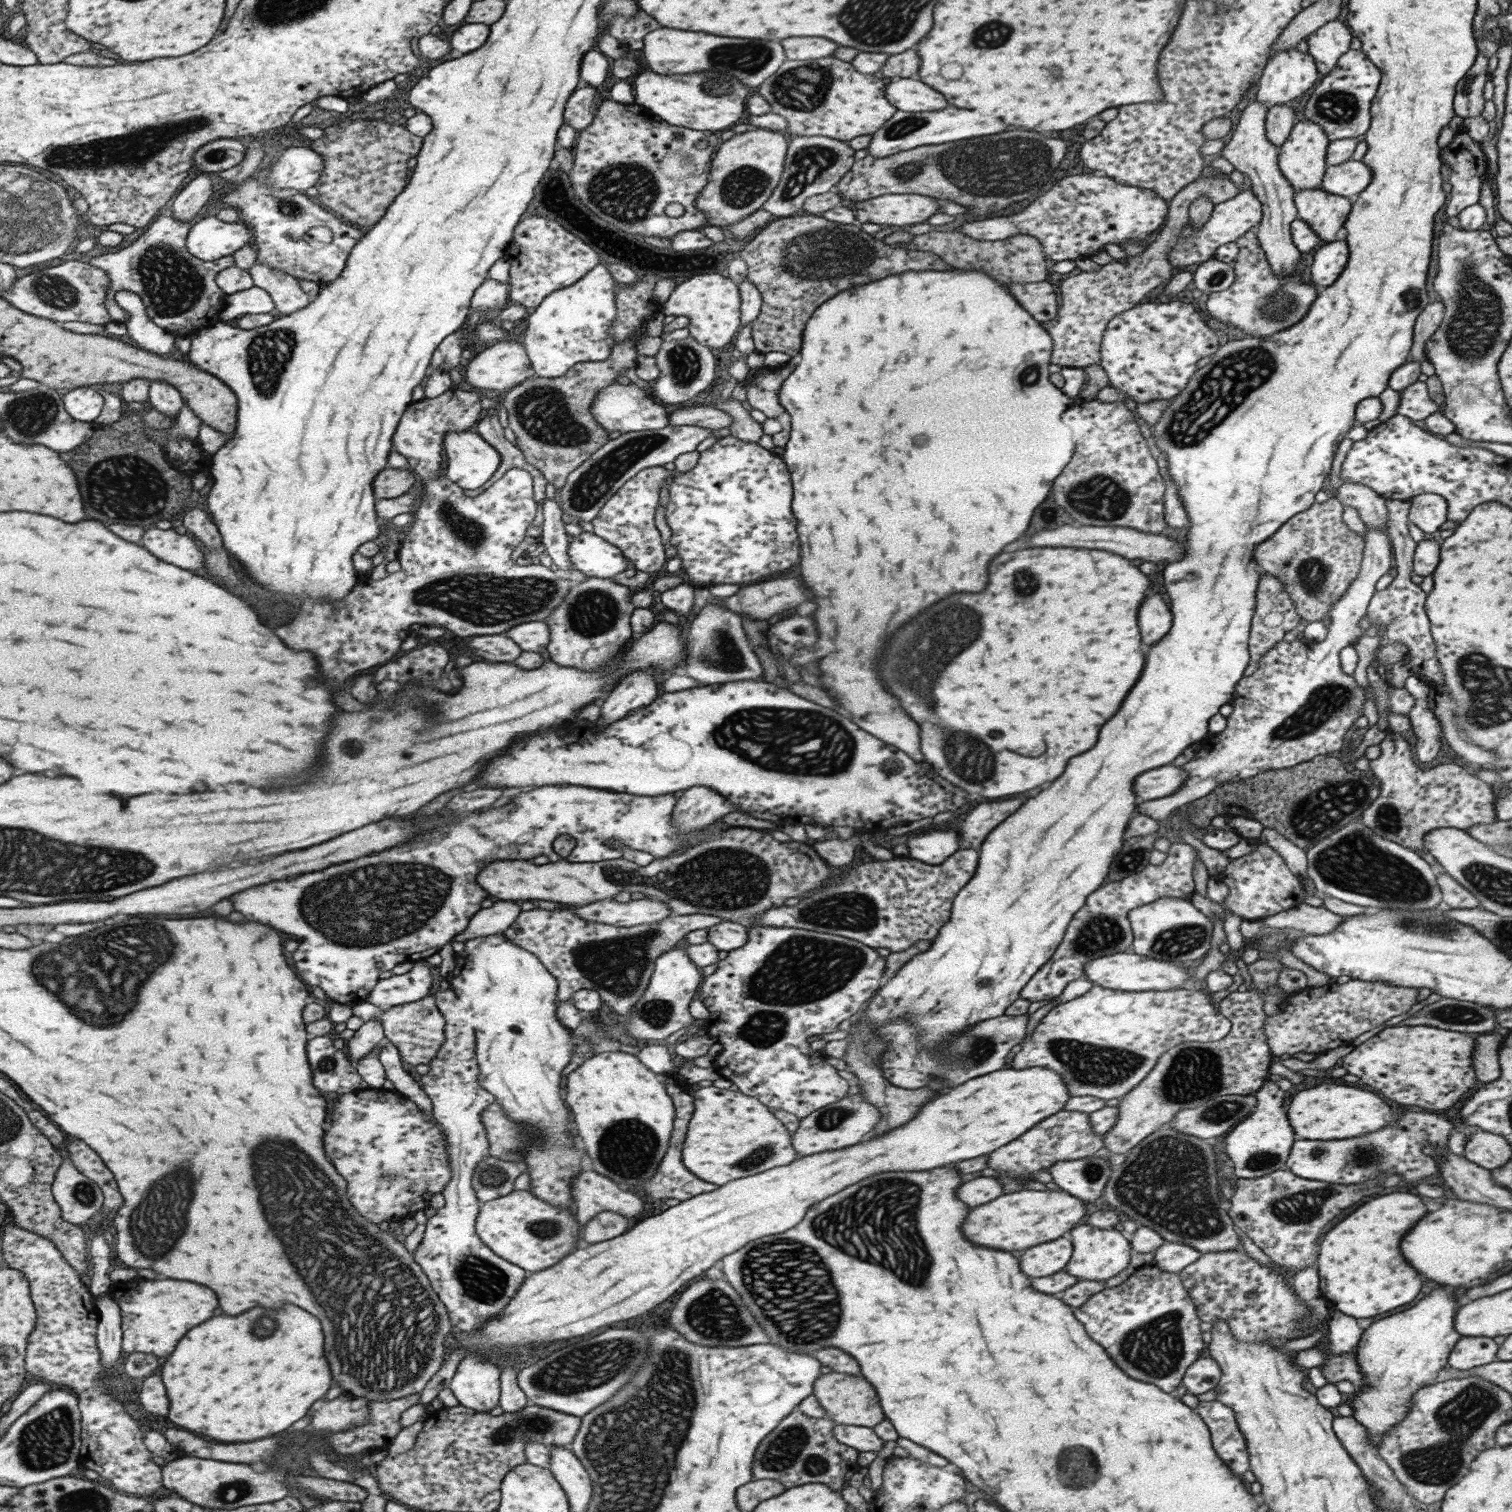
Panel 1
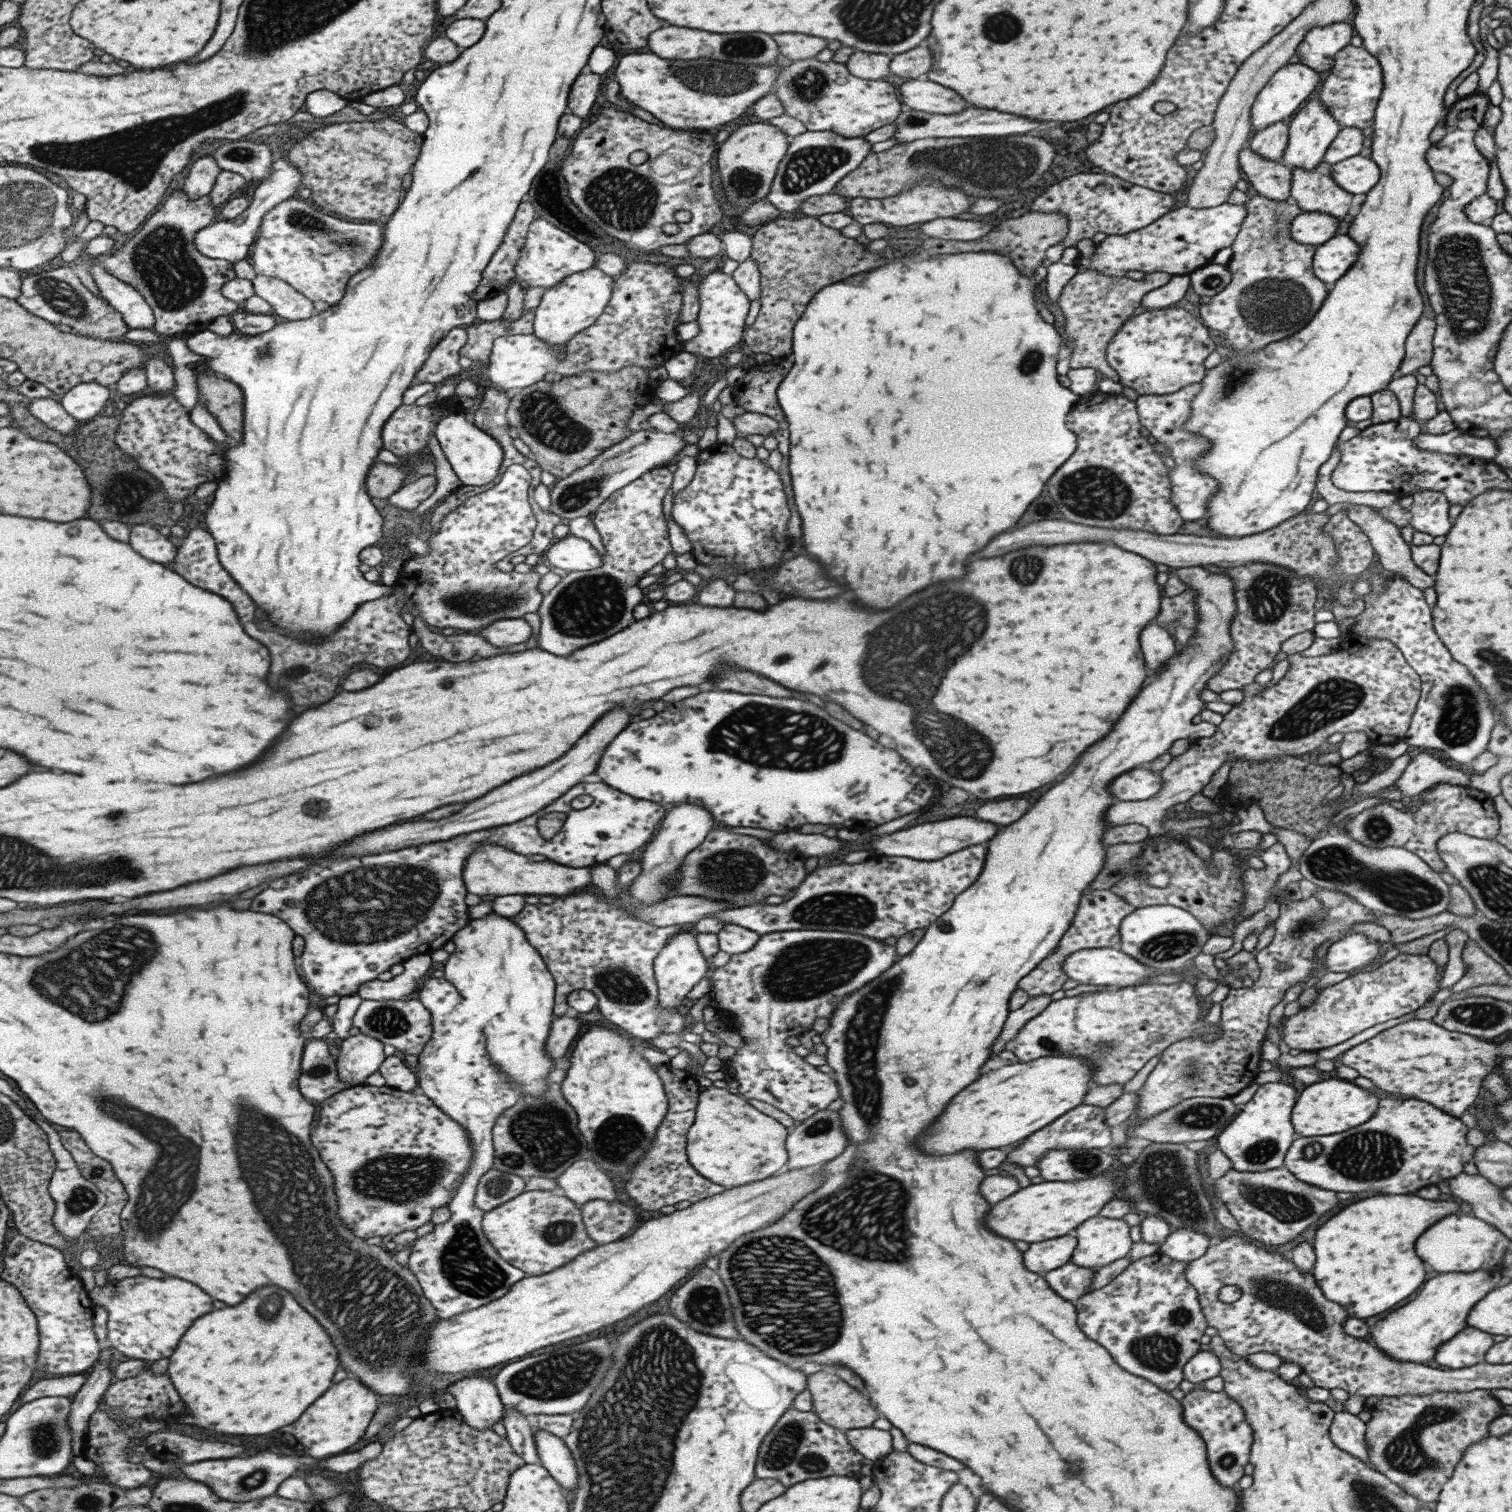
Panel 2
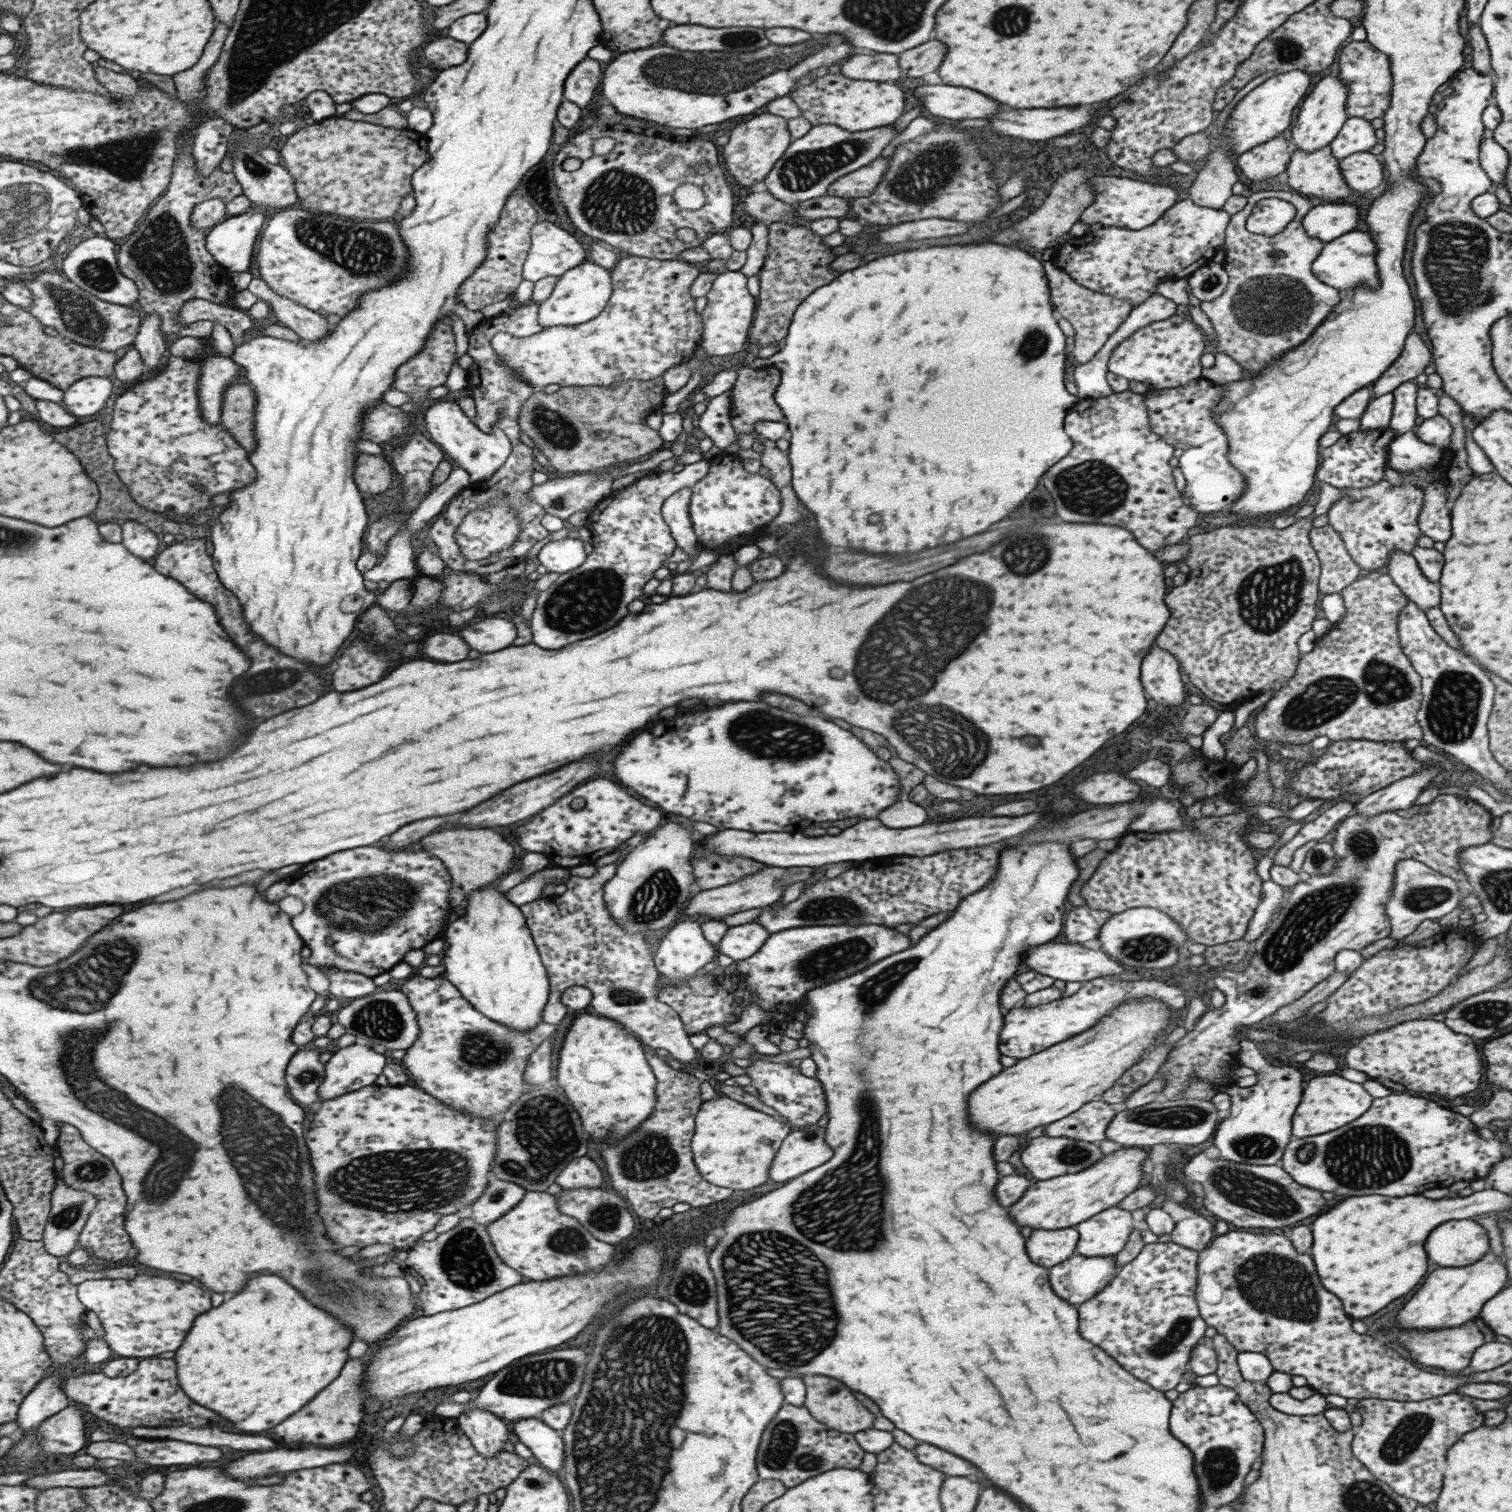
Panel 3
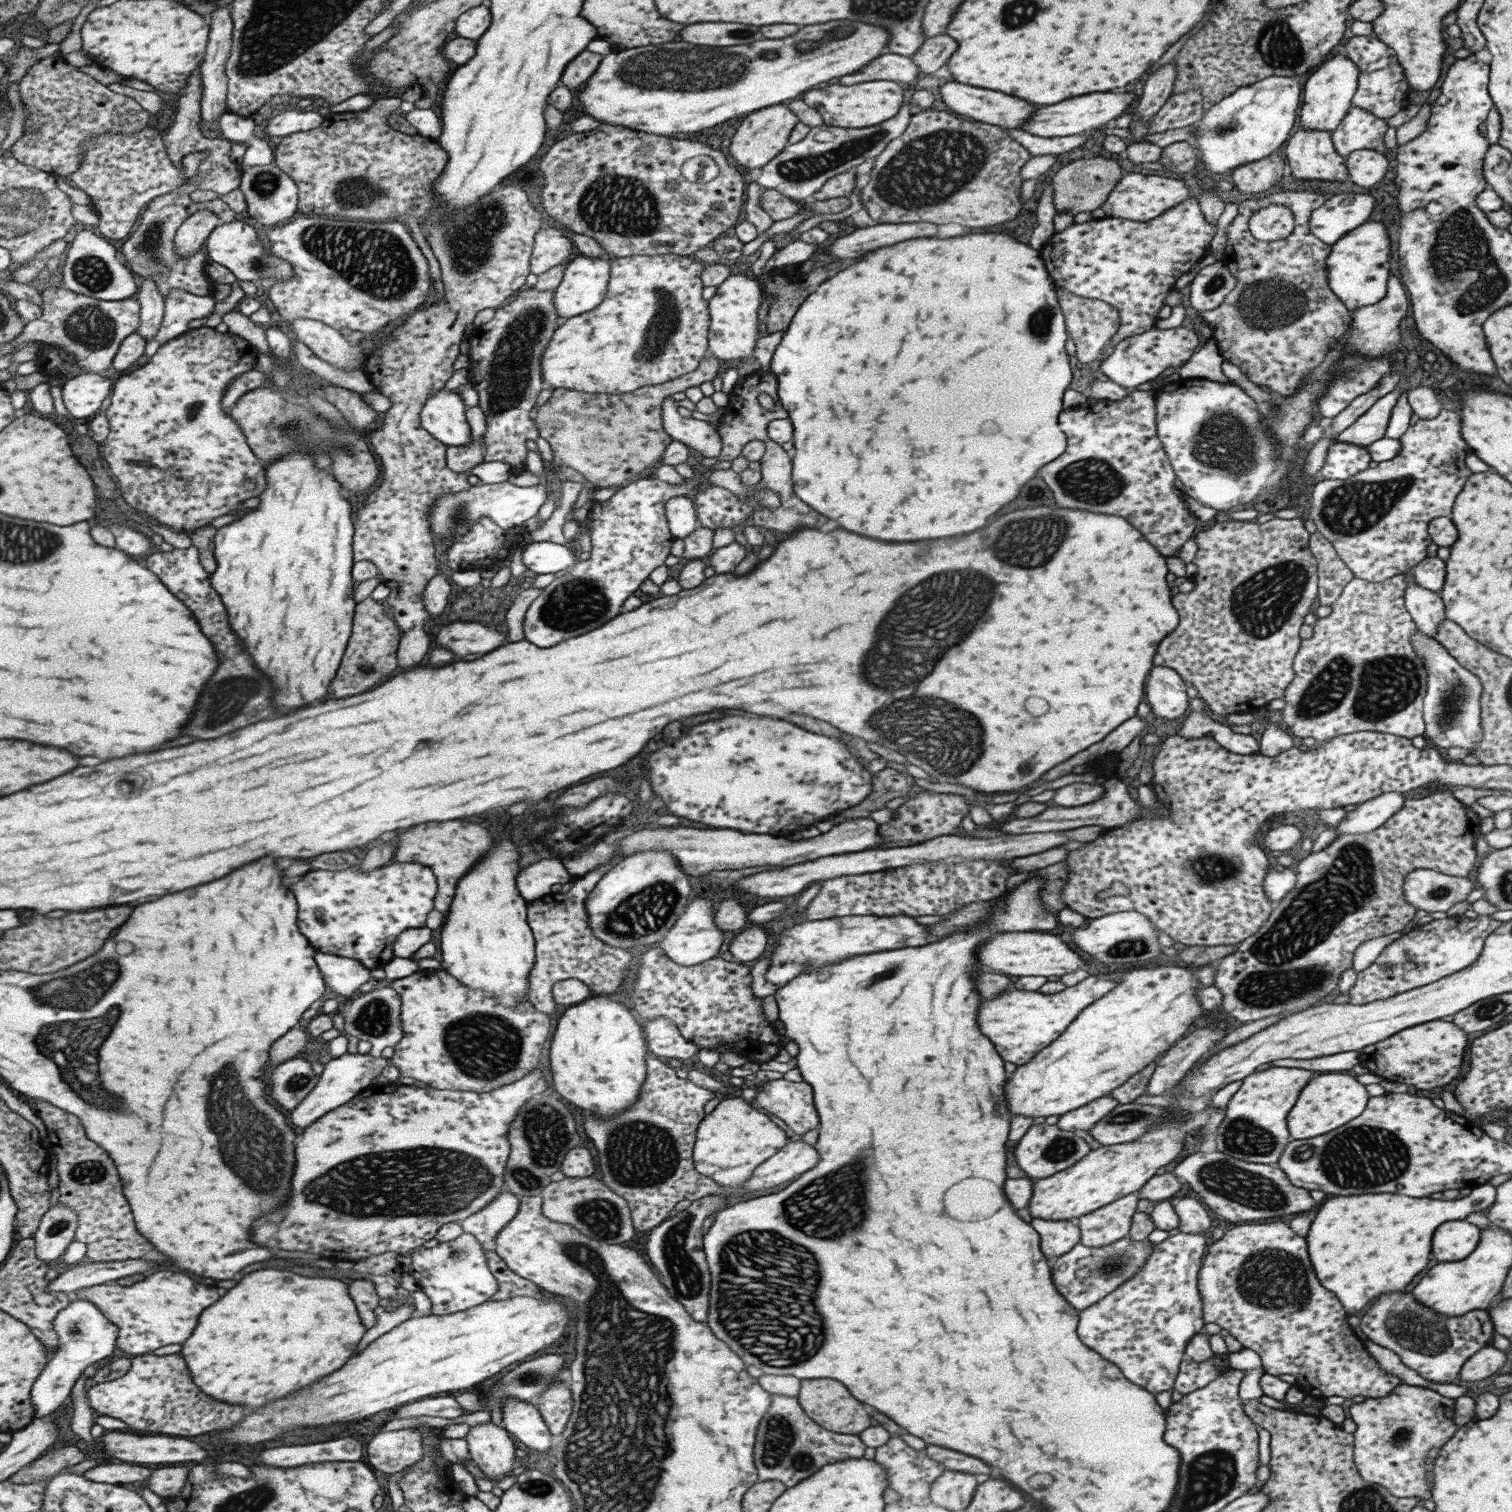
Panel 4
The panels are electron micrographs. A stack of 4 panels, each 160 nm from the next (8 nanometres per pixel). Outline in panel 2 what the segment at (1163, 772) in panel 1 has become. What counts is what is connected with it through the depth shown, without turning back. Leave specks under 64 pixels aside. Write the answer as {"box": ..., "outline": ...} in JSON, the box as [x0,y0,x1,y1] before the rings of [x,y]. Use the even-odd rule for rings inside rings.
{"box":[1108,766,1160,801],"outline":[[[1147,766],[1137,767],[1129,772],[1122,772],[1113,778],[1108,791],[1115,801],[1145,800],[1153,796],[1160,789],[1160,776],[1158,772],[1149,770]]]}

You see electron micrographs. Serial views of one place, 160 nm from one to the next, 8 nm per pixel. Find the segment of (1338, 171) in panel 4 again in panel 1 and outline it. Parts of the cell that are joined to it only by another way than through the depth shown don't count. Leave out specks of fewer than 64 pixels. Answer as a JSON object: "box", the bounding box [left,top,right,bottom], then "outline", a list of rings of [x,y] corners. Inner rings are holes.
{"box":[1293,186,1351,245],"outline":[[[1320,186],[1293,195],[1297,219],[1309,225],[1322,245],[1335,241],[1335,234],[1349,214],[1351,201],[1351,198],[1329,194]]]}

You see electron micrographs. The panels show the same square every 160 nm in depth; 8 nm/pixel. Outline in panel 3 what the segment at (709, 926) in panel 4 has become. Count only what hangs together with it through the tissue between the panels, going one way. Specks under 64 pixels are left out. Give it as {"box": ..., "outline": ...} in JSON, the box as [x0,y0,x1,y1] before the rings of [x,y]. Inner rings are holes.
{"box":[653,918,716,983],"outline":[[[685,918],[675,922],[673,927],[660,939],[653,955],[653,962],[659,976],[675,983],[689,976],[695,976],[697,970],[703,968],[707,962],[714,960],[715,955],[716,947],[703,936],[700,924],[693,918]]]}

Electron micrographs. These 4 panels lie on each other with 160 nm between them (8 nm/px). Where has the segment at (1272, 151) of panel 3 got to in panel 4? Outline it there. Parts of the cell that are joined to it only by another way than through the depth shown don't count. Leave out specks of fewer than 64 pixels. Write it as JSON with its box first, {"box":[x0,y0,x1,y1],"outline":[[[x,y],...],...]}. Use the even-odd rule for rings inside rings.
{"box":[1230,151,1287,196],"outline":[[[1275,151],[1265,158],[1234,168],[1231,171],[1230,182],[1236,186],[1242,196],[1263,192],[1277,184],[1284,166],[1287,166],[1286,161]]]}

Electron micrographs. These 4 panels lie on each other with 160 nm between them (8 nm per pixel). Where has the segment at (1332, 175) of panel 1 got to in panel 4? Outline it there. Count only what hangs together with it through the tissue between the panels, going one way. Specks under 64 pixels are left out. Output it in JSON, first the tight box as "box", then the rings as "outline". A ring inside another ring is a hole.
{"box":[1344,150,1387,188],"outline":[[[1374,150],[1350,152],[1344,163],[1351,182],[1363,188],[1380,182],[1387,170],[1387,159],[1382,153]]]}

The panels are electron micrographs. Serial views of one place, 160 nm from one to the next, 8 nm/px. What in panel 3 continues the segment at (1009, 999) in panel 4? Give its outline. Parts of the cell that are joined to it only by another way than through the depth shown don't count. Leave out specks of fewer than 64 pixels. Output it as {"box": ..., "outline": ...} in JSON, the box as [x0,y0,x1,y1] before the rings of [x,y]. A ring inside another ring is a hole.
{"box":[999,976,1185,1060],"outline":[[[1109,976],[1107,977],[1099,977],[1093,980],[1088,980],[1082,986],[1072,995],[1068,997],[1059,997],[1057,1000],[1053,1000],[1053,1002],[1049,1002],[1047,1004],[1042,1004],[1039,1006],[1034,1006],[1034,1007],[1024,1007],[1020,1003],[1019,1006],[1013,1006],[1007,1014],[1004,1014],[1002,1016],[1002,1027],[999,1032],[999,1052],[1003,1054],[1003,1056],[1011,1056],[1011,1058],[1014,1058],[1016,1060],[1018,1059],[1024,1059],[1027,1058],[1029,1055],[1035,1054],[1036,1052],[1041,1052],[1042,1050],[1045,1050],[1046,1048],[1052,1047],[1054,1044],[1060,1043],[1062,1040],[1067,1039],[1068,1037],[1072,1037],[1073,1035],[1079,1035],[1080,1032],[1087,1031],[1089,1027],[1092,1027],[1095,1023],[1098,1023],[1101,1019],[1102,1016],[1108,1015],[1109,1011],[1112,1011],[1113,1009],[1116,1009],[1117,1006],[1120,1006],[1121,1003],[1124,1003],[1124,1000],[1127,999],[1140,999],[1141,997],[1145,998],[1156,998],[1159,999],[1162,1003],[1166,1004],[1166,1007],[1169,1007],[1172,1010],[1172,1013],[1174,1016],[1176,1016],[1176,1013],[1174,1013],[1176,1010],[1179,1010],[1180,1008],[1183,1009],[1185,1006],[1185,992],[1178,987],[1174,987],[1172,985],[1166,985],[1165,983],[1162,982],[1157,982],[1153,980],[1141,980],[1141,982],[1125,982],[1125,981],[1120,981],[1120,980],[1115,980]]]}

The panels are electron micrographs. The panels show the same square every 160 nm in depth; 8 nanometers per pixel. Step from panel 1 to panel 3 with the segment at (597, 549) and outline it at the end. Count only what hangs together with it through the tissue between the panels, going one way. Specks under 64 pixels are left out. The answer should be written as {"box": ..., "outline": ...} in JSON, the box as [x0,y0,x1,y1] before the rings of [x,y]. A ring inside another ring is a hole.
{"box":[536,538,585,574],"outline":[[[573,538],[547,541],[536,555],[536,559],[546,568],[546,572],[559,574],[577,568],[585,557],[582,542]]]}

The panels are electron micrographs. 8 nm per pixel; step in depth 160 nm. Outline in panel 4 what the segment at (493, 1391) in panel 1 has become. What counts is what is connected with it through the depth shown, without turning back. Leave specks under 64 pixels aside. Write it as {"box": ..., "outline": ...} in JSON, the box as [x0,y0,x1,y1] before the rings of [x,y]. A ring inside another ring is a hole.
{"box":[466,1421,515,1484],"outline":[[[491,1421],[481,1423],[481,1425],[475,1425],[470,1430],[470,1433],[466,1436],[470,1457],[473,1463],[479,1465],[479,1469],[487,1475],[488,1480],[495,1484],[499,1481],[499,1478],[503,1478],[501,1474],[508,1474],[513,1470],[515,1464],[515,1446],[509,1438],[510,1434],[507,1434],[507,1430],[504,1427],[493,1424]]]}

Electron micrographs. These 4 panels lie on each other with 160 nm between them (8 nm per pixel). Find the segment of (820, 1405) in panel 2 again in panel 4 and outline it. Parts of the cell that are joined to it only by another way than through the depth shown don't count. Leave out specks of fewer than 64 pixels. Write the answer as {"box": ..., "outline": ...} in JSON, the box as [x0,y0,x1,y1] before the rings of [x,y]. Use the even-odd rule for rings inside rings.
{"box":[796,1379,869,1435],"outline":[[[803,1379],[796,1396],[804,1413],[825,1430],[844,1435],[858,1435],[869,1426],[869,1415],[863,1409],[863,1403],[855,1400],[851,1393],[837,1380]]]}

